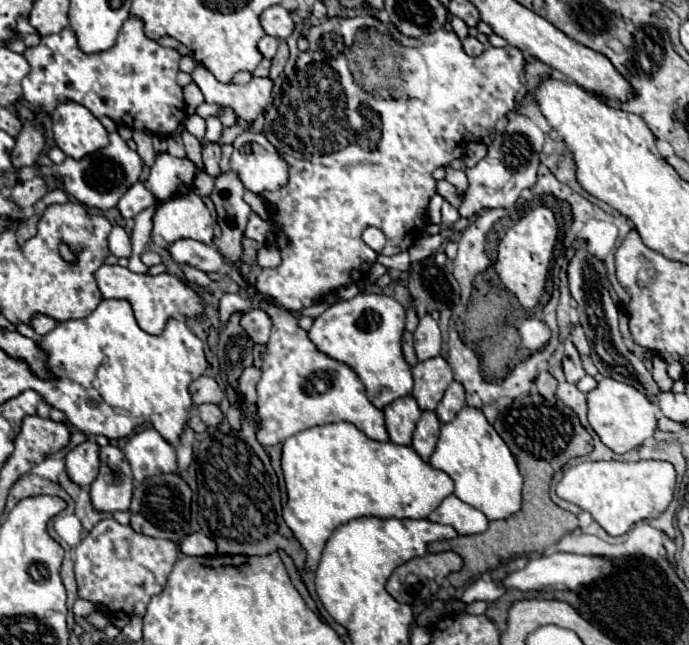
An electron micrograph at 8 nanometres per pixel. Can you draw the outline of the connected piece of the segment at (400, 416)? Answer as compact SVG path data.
M411 395L395 399L383 409L383 413L385 413L385 427L389 433L389 441L395 445L409 445L417 419L421 417L417 401Z

